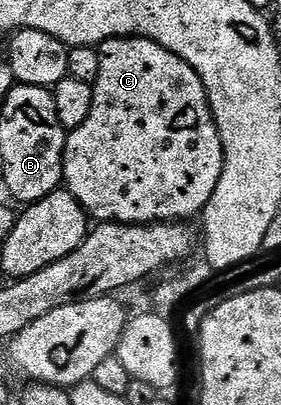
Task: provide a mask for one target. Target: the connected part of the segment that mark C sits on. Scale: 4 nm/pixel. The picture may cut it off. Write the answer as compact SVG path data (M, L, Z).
M135 37L111 39L101 43L98 50L100 53L98 81L92 84L94 105L90 105L90 117L86 117L86 121L82 121L78 129L67 132L64 141L63 186L83 205L89 216L100 223L166 223L188 221L191 220L191 215L199 216L210 201L210 197L214 197L214 189L218 189L218 177L222 177L224 168L224 150L212 110L208 104L206 89L198 73L194 73L194 69L190 69L190 65L182 61L182 57L174 57L170 49L162 49L162 45L149 39Z

